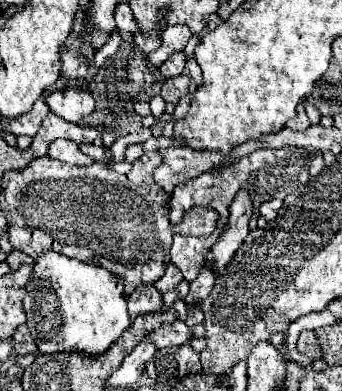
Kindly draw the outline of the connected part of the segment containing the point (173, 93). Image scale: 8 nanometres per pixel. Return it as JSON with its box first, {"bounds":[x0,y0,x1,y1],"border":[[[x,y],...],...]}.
{"bounds":[152,74,190,136],"border":[[[180,74],[180,76],[174,76],[174,78],[164,80],[164,84],[160,86],[160,96],[162,96],[164,102],[166,102],[166,110],[164,110],[164,114],[158,118],[158,124],[152,126],[152,134],[154,134],[154,136],[160,136],[160,134],[162,134],[164,122],[168,122],[168,120],[172,118],[174,108],[176,108],[178,100],[188,92],[188,86],[190,86],[190,76],[186,76],[186,74]]]}

